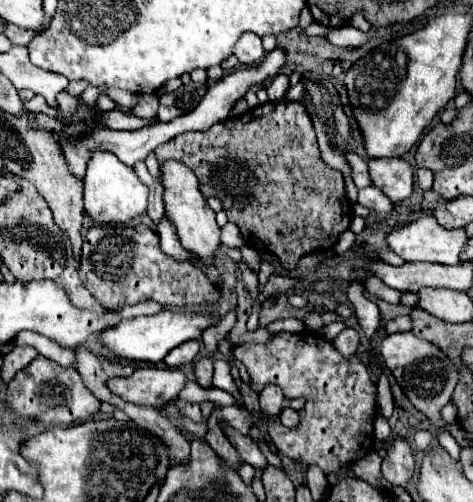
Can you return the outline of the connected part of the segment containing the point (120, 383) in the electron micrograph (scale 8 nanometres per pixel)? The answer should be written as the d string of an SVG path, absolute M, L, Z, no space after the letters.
M143 367L131 377L113 377L107 387L121 399L135 405L165 407L169 401L177 399L179 391L187 385L187 375L181 369L161 369Z

